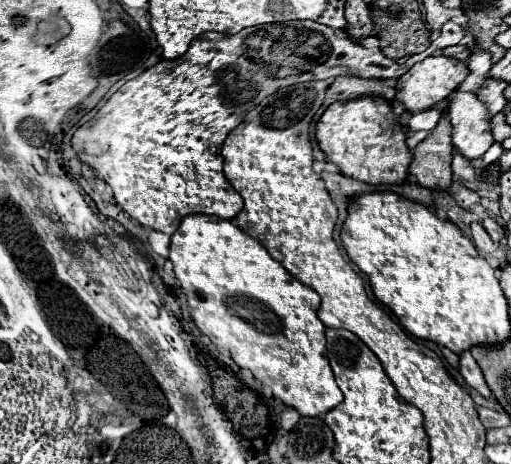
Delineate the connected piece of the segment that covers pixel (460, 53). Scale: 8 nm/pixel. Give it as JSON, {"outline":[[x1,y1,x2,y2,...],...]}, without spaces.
{"outline":[[452,45,452,47,446,47,446,49,440,51,440,53,450,55,450,57,454,57,454,59,460,59,460,61,466,61,466,59,470,57,468,47,464,47,464,45]]}

